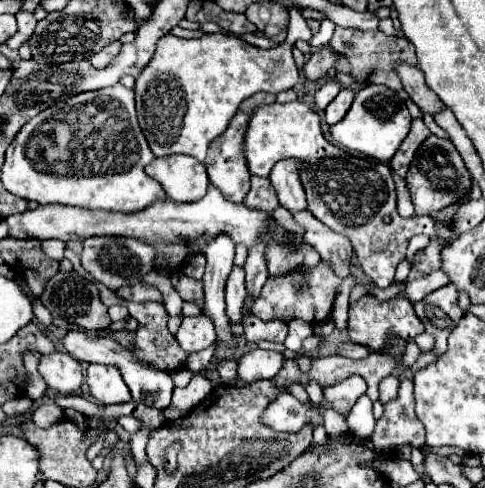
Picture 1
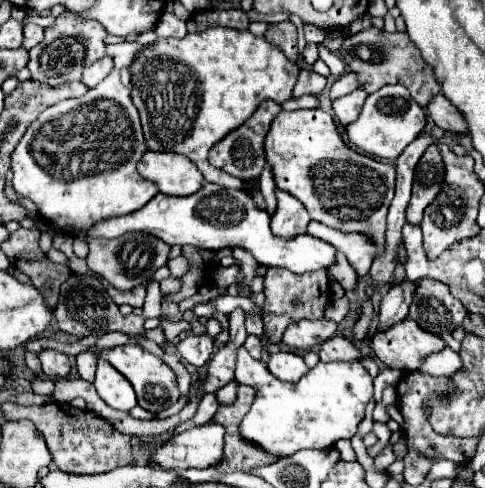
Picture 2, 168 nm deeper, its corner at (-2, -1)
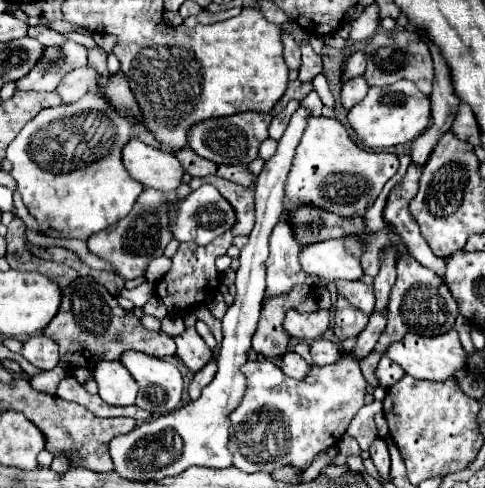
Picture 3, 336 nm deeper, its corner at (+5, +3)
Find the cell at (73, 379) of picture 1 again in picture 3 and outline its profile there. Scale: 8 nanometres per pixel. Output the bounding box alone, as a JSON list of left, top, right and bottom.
[20,336,60,370]

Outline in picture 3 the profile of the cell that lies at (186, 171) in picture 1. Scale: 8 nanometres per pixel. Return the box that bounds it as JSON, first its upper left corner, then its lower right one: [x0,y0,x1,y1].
[122,138,184,192]

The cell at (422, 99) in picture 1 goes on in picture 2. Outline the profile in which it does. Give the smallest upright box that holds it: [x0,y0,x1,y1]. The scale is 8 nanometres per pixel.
[427,94,469,136]

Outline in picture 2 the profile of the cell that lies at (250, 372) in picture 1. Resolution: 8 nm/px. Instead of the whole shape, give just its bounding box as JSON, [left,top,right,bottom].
[267,352,309,382]

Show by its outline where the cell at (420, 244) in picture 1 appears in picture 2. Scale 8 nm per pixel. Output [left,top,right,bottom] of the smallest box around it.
[377,282,415,330]

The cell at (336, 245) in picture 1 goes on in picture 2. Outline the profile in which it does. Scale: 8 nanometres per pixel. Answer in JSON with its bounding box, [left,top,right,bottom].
[329,252,357,290]

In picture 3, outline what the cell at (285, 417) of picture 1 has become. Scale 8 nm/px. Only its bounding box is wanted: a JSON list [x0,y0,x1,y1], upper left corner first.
[228,354,366,472]

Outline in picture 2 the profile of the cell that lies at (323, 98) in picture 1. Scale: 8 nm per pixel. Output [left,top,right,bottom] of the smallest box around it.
[331,72,359,100]

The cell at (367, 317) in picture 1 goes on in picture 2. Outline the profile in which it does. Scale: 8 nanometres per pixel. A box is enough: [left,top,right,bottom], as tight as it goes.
[371,322,445,372]

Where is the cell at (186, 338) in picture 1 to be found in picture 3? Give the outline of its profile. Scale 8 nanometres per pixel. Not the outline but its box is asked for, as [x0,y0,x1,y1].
[174,328,212,372]

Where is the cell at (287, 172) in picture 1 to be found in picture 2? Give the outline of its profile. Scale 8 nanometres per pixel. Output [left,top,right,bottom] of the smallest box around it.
[271,190,311,240]

